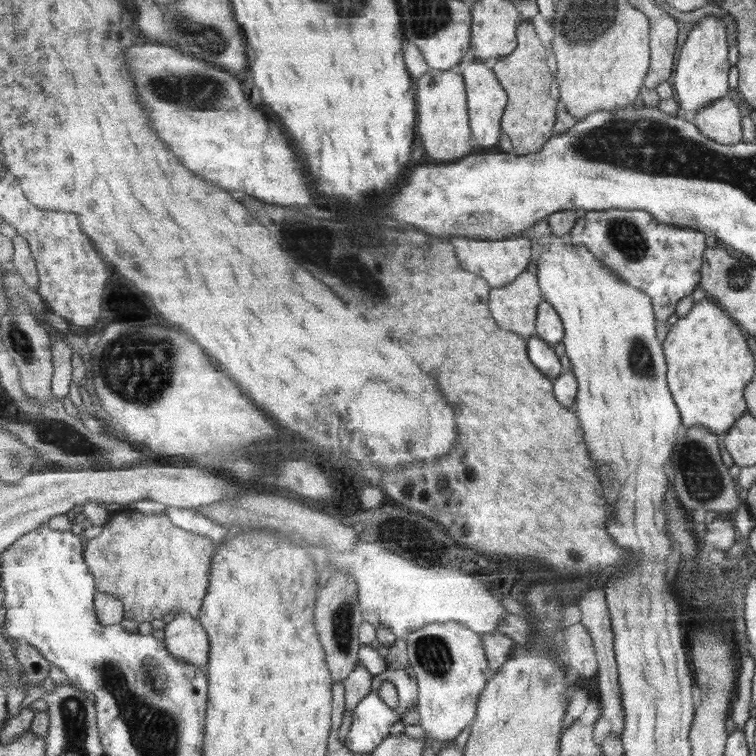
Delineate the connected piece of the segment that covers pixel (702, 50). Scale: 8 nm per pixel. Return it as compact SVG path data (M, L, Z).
M705 15L697 21L682 46L675 69L674 88L680 104L679 117L692 121L697 111L727 94L727 42L723 22Z

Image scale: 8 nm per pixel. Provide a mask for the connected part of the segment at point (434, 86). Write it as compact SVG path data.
M429 69L427 74L421 76L417 83L417 112L420 112L420 123L418 124L420 142L425 144L425 150L431 158L437 160L459 160L467 154L473 152L474 134L470 124L470 114L468 109L468 92L464 81L464 76L457 69L440 71Z

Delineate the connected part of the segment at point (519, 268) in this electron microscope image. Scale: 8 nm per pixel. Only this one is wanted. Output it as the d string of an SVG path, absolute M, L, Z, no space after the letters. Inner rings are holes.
M529 235L513 236L503 240L479 240L472 237L459 236L453 238L454 247L461 264L469 272L474 272L488 280L491 288L505 288L522 272L527 270L533 254L533 239Z

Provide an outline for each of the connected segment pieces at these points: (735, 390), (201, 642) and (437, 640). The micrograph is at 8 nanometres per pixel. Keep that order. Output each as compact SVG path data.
M709 298L692 305L688 314L679 319L665 339L668 358L668 382L681 408L682 424L687 428L701 426L720 435L729 431L747 411L744 388L753 376L753 354L737 324L727 318L724 310Z
M181 612L166 624L164 630L164 643L173 656L207 668L210 663L210 638L200 619Z
M451 621L431 623L409 635L410 666L415 669L419 687L419 725L425 736L453 741L476 718L478 702L493 675L483 636L466 624Z

